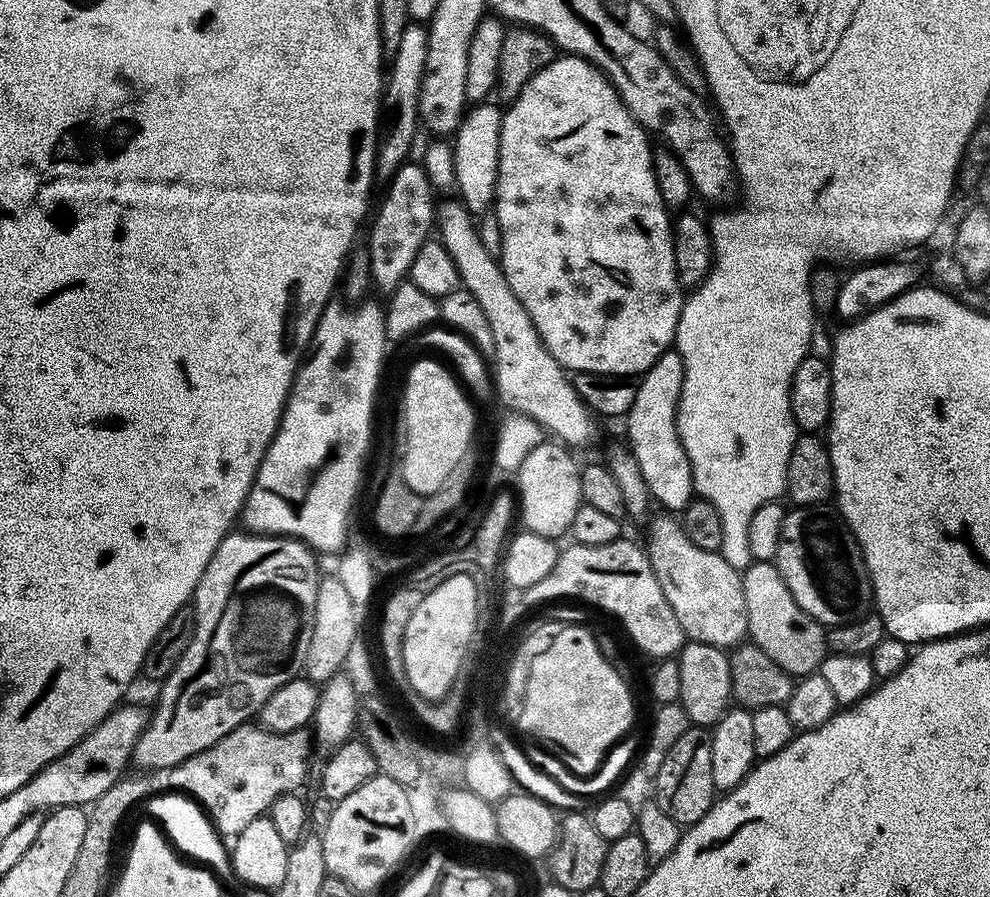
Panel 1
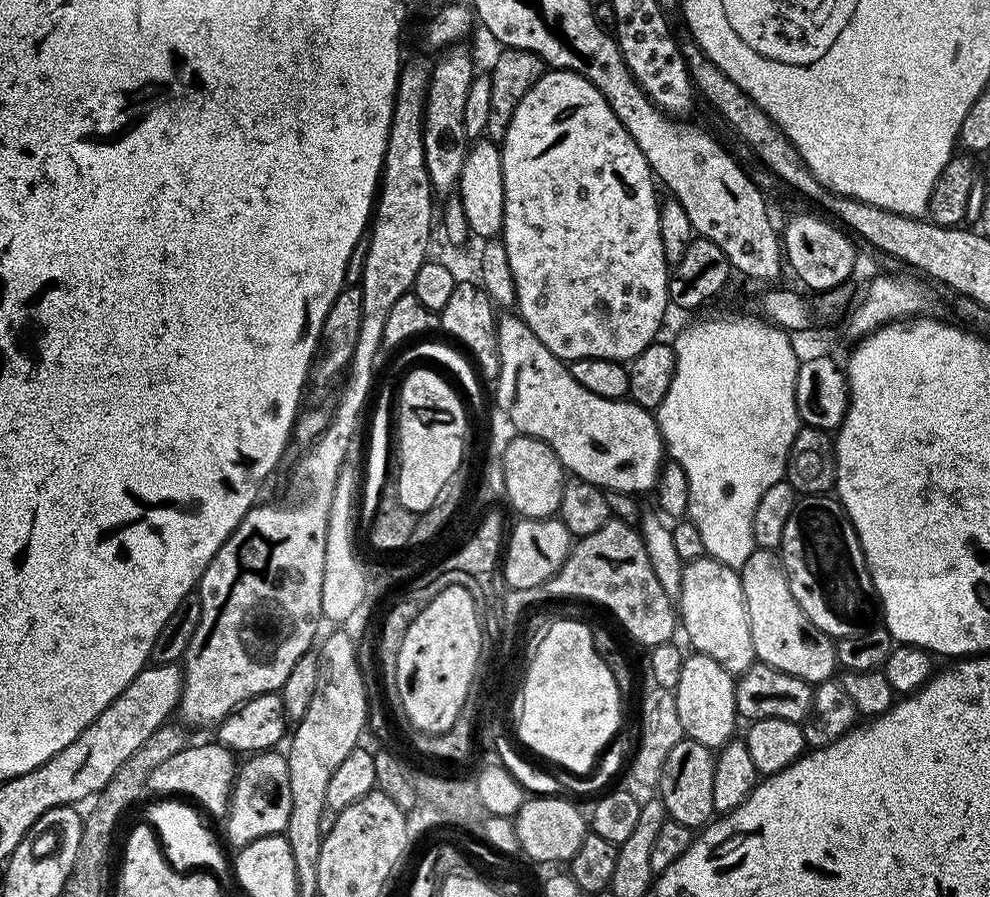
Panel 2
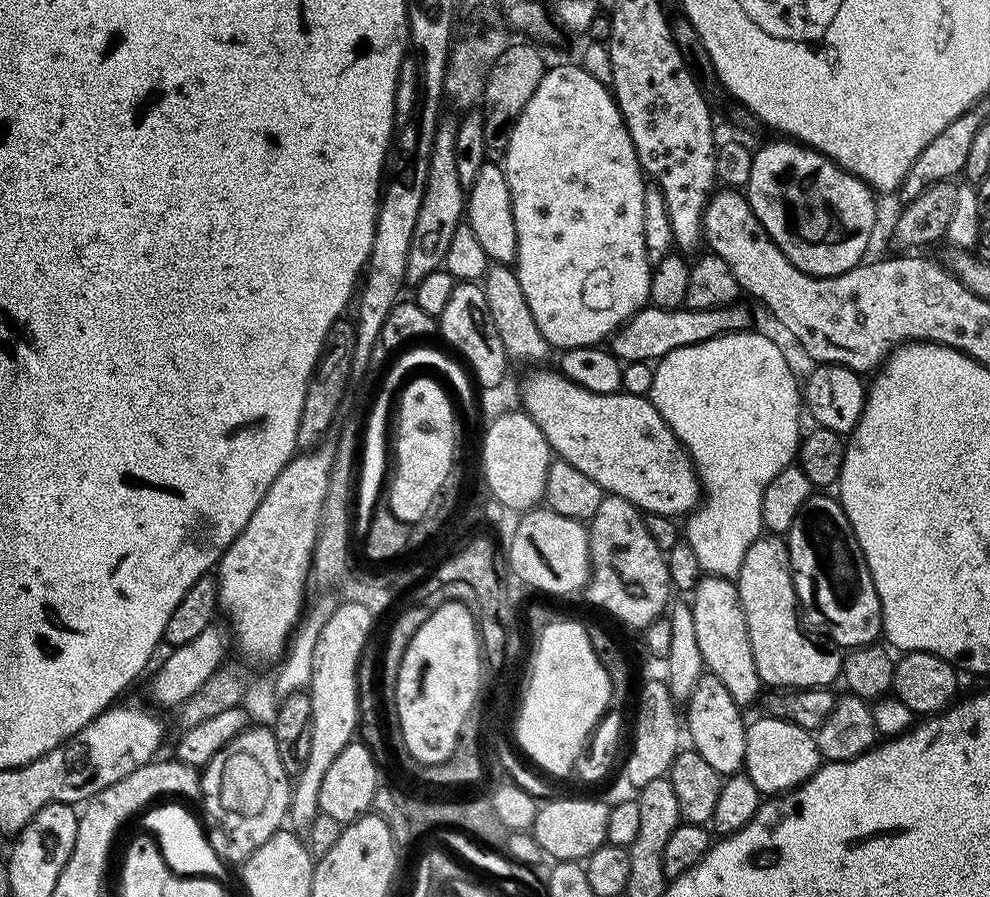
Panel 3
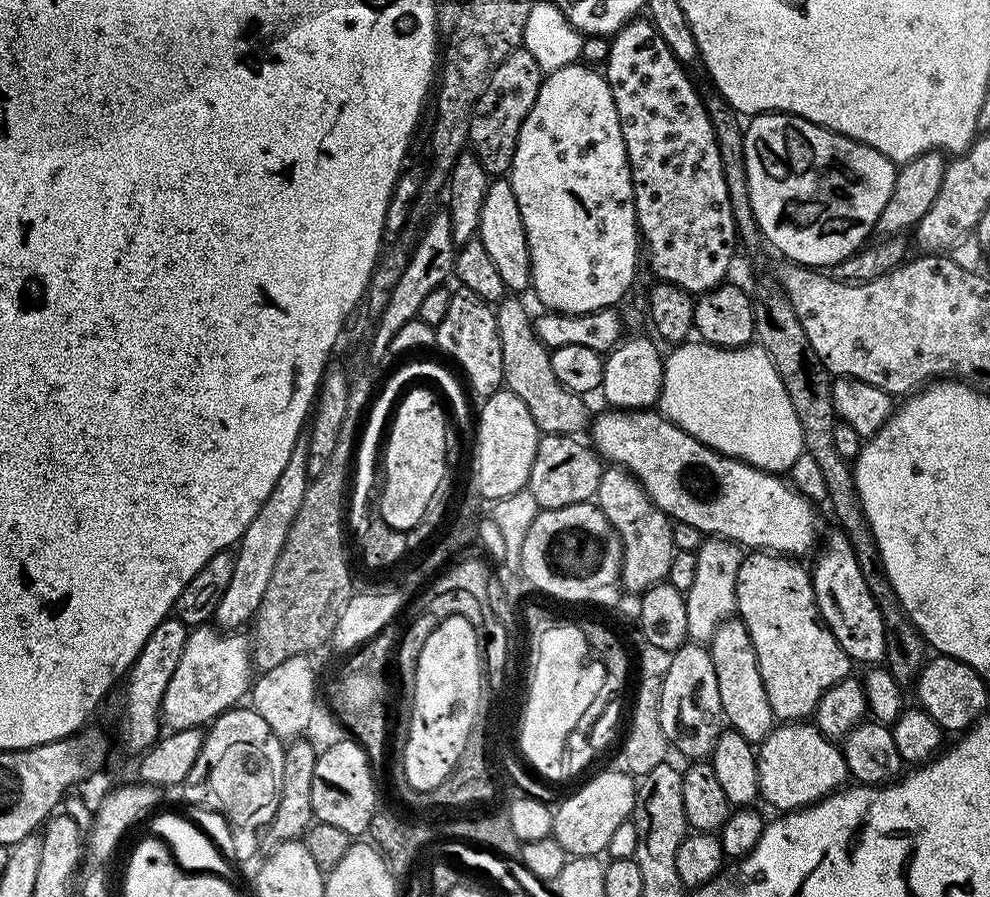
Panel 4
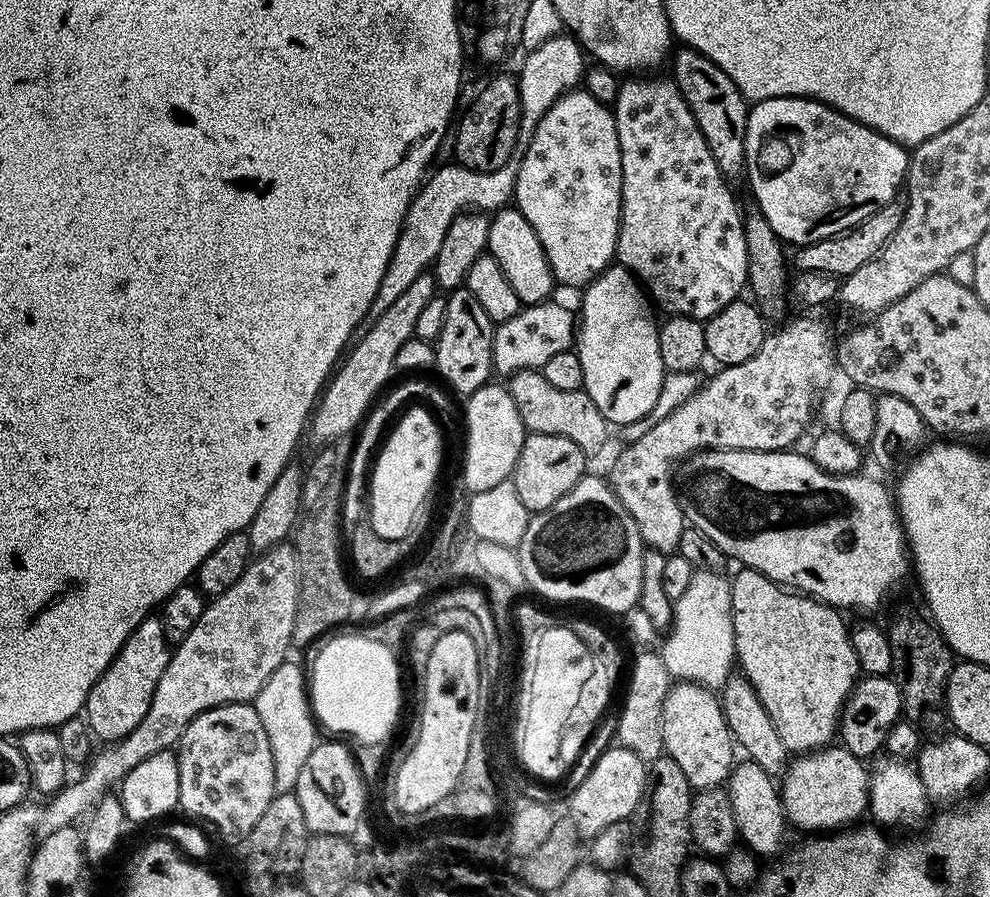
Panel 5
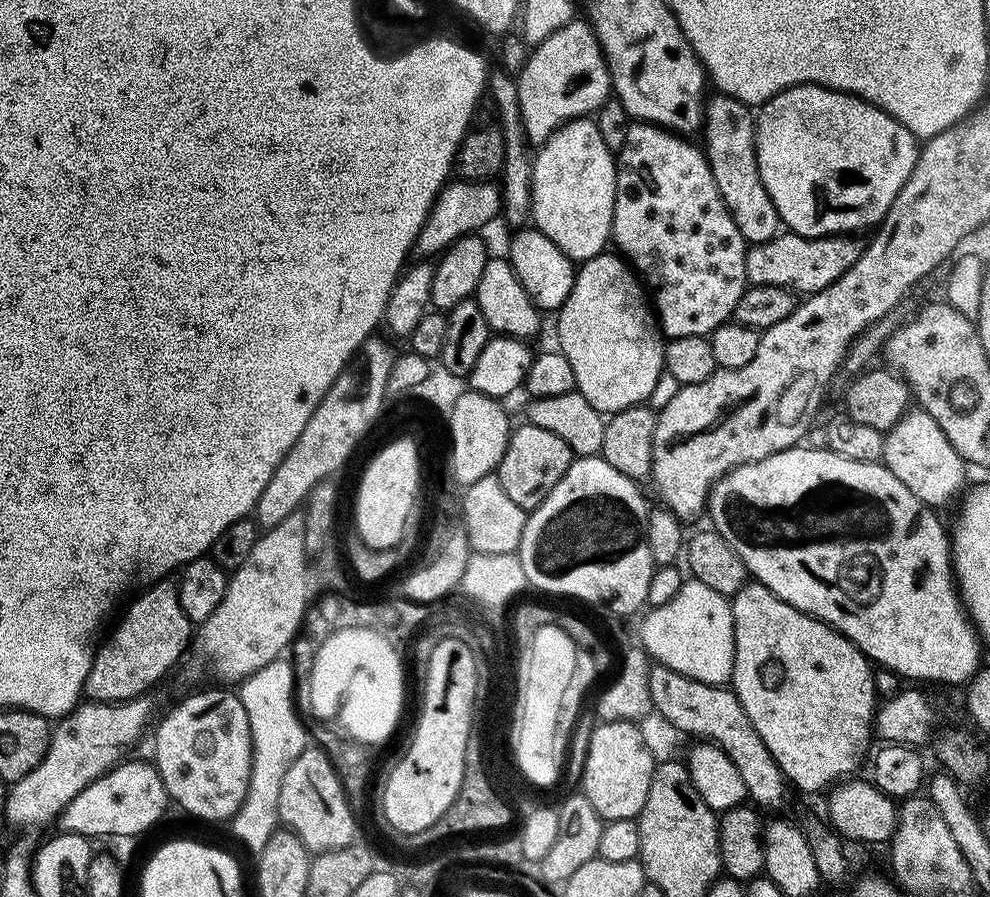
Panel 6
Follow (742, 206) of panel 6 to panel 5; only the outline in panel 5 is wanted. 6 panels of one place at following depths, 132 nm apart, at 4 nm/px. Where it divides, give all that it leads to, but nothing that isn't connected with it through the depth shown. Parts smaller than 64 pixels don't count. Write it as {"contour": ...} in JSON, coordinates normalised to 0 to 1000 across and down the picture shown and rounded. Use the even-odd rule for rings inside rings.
{"contour":[[[687,51],[678,59],[677,87],[685,96],[693,118],[697,118],[697,127],[701,127],[701,136],[705,136],[705,145],[709,145],[709,154],[713,154],[713,163],[717,163],[717,172],[721,172],[721,181],[725,181],[725,190],[736,203],[753,195],[752,173],[754,172],[754,136],[756,135],[757,113],[741,96],[737,82],[729,78],[717,65],[713,65],[705,56]]]}

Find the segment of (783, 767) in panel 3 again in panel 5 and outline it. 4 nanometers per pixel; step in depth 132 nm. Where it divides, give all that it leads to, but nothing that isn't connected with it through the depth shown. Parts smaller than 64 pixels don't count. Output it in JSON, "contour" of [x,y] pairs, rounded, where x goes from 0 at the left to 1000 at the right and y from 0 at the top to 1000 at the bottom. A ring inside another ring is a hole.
{"contour":[[[833,832],[805,842],[793,855],[786,882],[797,920],[805,919],[816,930],[856,924],[872,915],[869,913],[878,904],[877,856],[870,844],[859,841],[852,832]]]}

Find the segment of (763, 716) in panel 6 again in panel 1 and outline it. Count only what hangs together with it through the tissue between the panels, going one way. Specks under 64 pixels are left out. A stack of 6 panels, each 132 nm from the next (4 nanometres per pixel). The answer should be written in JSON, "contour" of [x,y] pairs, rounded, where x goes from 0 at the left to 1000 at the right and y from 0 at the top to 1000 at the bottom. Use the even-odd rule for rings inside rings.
{"contour":[[[765,624],[751,634],[749,662],[754,667],[756,709],[790,747],[802,756],[817,754],[825,748],[834,730],[834,700],[826,695],[806,671],[794,653],[783,628]]]}

